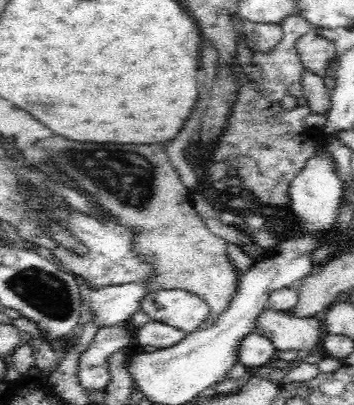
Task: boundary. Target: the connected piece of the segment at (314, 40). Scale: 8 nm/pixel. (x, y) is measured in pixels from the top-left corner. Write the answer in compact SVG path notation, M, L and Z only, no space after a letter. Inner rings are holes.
M305 31L295 43L298 55L305 71L311 71L316 75L326 77L326 69L330 61L336 61L336 46L334 42L319 36L318 34Z

